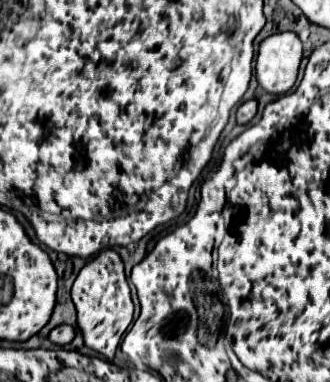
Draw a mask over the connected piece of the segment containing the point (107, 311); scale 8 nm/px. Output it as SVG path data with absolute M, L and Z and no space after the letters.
M102 250L80 270L72 286L72 302L78 310L78 328L82 330L84 344L100 352L104 358L112 360L122 334L134 318L130 286L126 282L124 264L116 250Z

